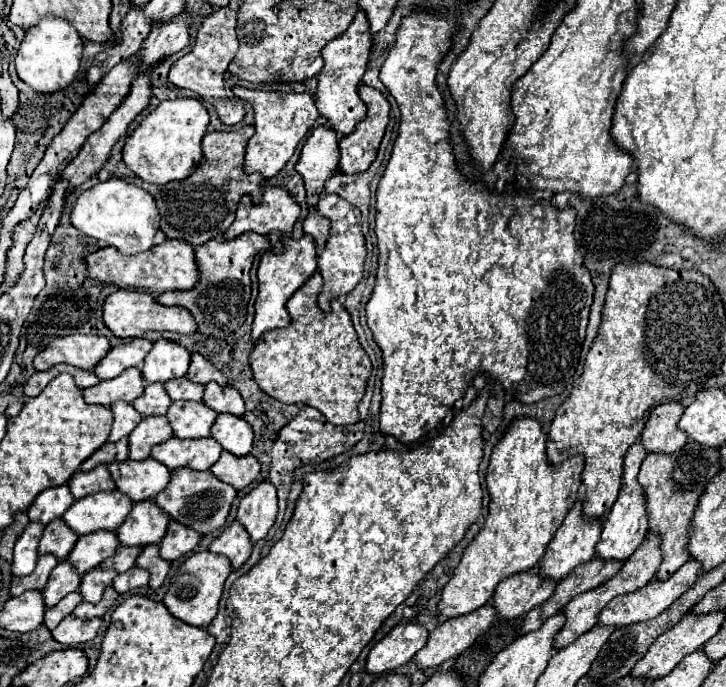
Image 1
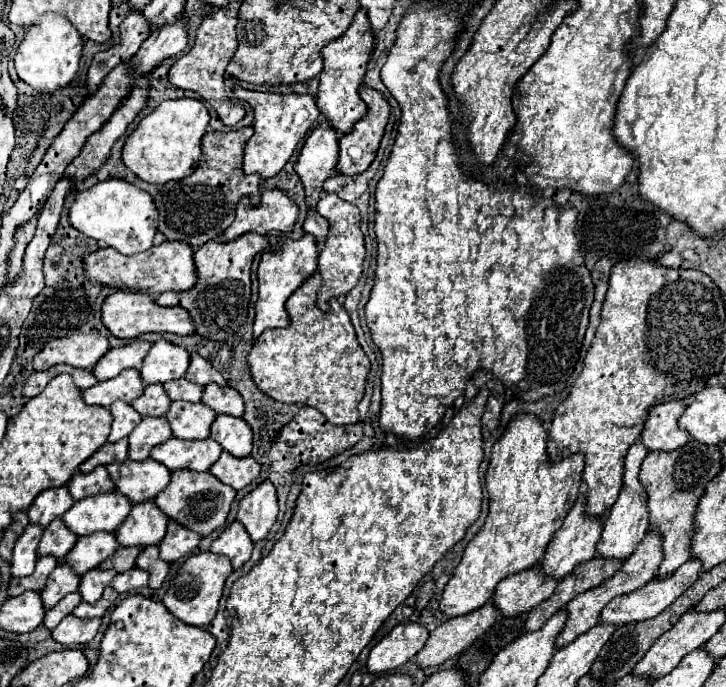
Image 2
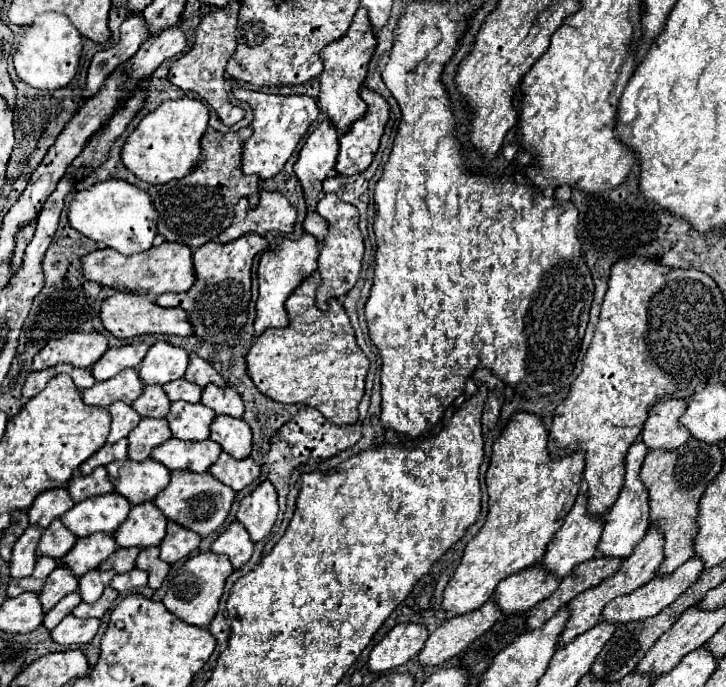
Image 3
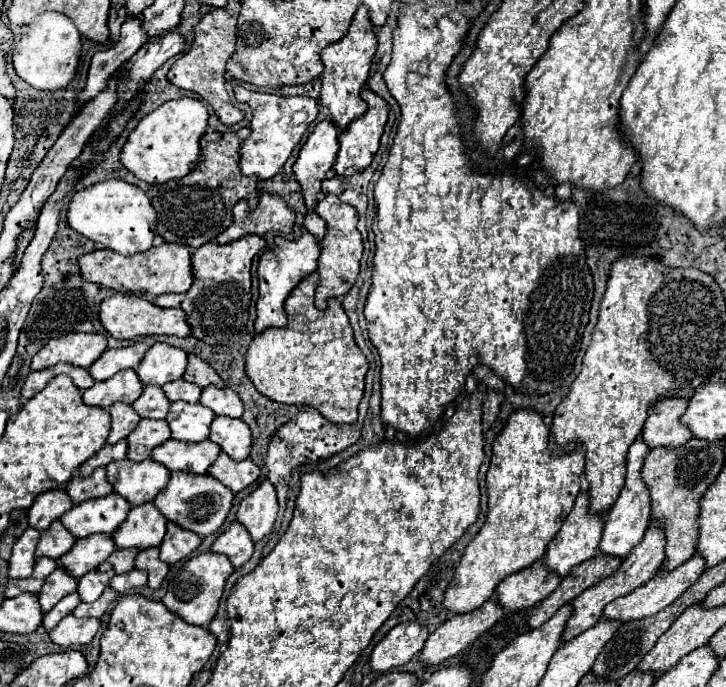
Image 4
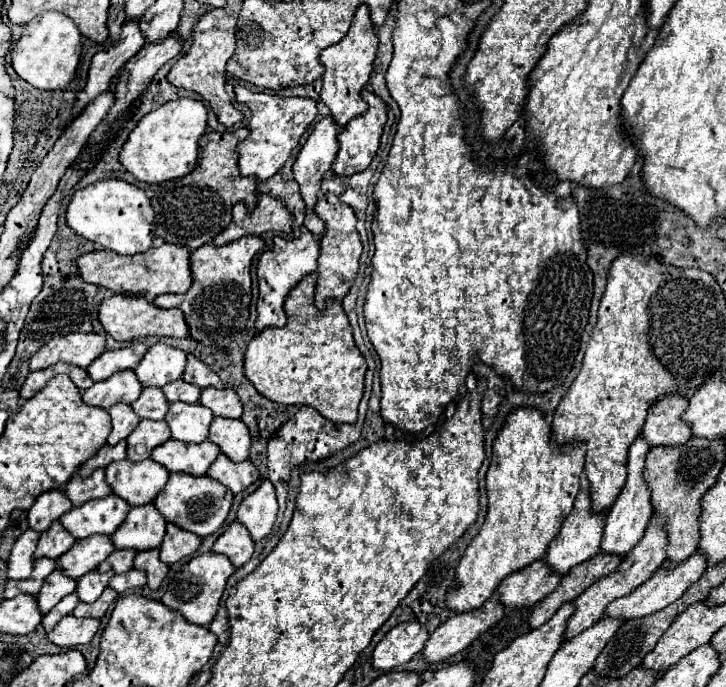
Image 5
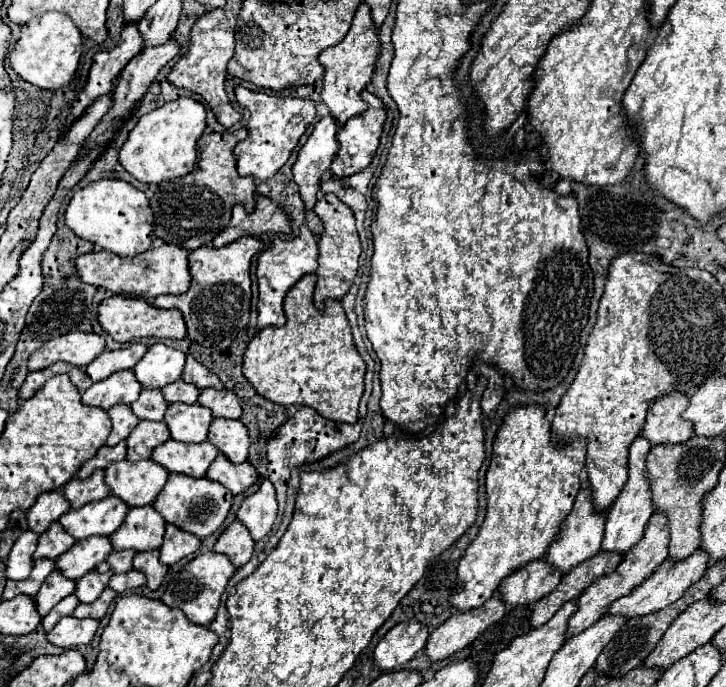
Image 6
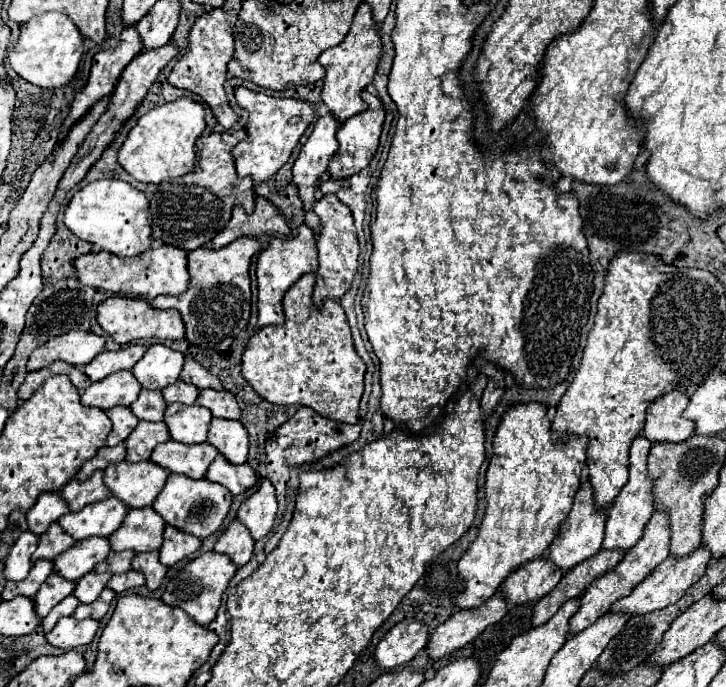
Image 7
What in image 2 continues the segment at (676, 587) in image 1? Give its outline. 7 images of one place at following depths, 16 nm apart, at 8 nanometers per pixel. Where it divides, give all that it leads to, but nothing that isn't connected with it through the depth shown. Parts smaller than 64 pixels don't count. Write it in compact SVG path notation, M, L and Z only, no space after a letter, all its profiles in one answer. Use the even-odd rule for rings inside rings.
M692 558L688 560L686 564L682 564L678 568L676 574L668 576L666 580L660 580L660 578L654 578L650 580L644 588L640 590L634 590L630 594L624 594L624 596L616 596L614 600L610 600L608 606L604 606L602 614L600 614L600 624L610 624L610 626L624 626L624 624L630 624L630 622L642 622L642 620L648 620L648 618L654 618L658 616L662 610L666 610L682 592L686 592L698 578L702 570L702 562Z

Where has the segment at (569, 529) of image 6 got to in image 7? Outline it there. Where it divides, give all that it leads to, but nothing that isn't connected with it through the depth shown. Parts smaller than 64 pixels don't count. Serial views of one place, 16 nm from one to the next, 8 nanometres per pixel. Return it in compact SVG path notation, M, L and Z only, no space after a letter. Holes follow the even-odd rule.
M584 484L576 498L574 498L574 506L570 510L570 514L566 516L566 520L560 524L560 532L554 538L554 542L548 548L548 560L560 568L562 572L568 572L570 568L574 568L576 564L584 562L586 558L594 556L596 552L600 552L600 544L604 538L604 524L606 524L606 512L604 510L596 510L594 508L594 500L592 500L592 488L590 484Z

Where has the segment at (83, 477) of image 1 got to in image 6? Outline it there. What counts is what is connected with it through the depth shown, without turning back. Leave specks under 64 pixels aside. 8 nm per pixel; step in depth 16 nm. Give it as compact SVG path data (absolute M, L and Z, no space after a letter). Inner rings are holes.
M96 470L88 480L80 480L74 476L66 486L64 486L64 496L70 500L72 508L80 508L86 502L92 500L102 500L110 496L108 484L104 484L104 470Z

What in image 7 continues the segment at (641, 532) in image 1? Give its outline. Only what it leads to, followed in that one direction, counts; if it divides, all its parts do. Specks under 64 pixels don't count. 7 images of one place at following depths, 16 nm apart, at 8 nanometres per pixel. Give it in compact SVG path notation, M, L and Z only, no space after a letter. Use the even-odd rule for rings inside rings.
M638 436L632 446L630 446L630 478L626 482L626 486L620 490L620 494L616 496L616 500L612 502L612 506L608 508L608 520L606 520L606 534L604 534L604 542L602 548L604 550L624 550L628 552L644 534L644 528L654 512L652 506L652 480L648 480L648 470L646 470L646 456L650 452L650 444L648 440L644 440L644 436Z

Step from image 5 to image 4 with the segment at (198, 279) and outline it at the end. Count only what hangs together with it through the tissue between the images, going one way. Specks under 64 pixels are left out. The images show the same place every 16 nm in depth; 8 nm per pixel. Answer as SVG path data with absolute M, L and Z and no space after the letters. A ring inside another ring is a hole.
M242 236L240 240L228 244L208 242L204 248L192 252L192 268L194 268L194 284L184 294L162 294L154 300L154 304L162 308L182 308L192 326L192 336L206 344L226 344L234 338L248 320L250 306L250 284L248 274L252 268L252 258L266 250L266 240L262 236Z

